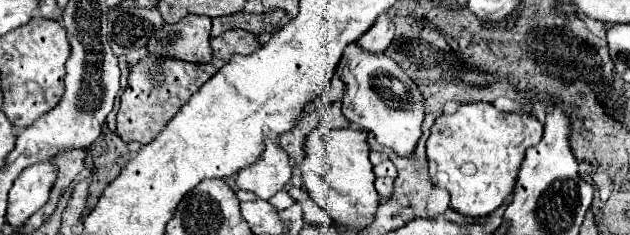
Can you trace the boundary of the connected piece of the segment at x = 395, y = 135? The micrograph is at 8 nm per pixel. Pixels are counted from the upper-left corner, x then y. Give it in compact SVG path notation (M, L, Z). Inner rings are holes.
M350 44L344 50L344 56L338 64L338 76L346 84L342 98L342 112L352 122L362 126L366 132L374 134L376 142L388 146L398 156L410 156L422 136L422 120L424 120L424 98L414 80L408 80L408 74L386 54L368 54L358 44Z

